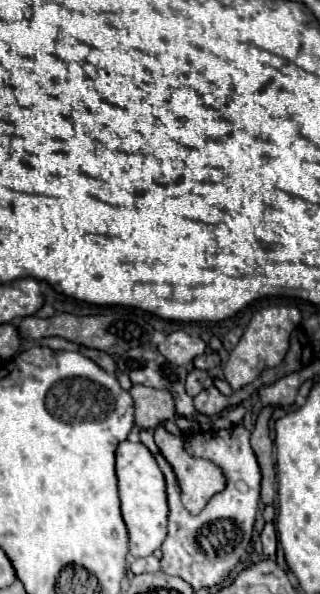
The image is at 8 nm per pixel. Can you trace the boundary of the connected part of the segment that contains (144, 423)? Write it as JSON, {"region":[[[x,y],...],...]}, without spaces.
{"region":[[[134,384],[130,388],[130,396],[134,398],[134,420],[138,428],[152,430],[160,426],[164,420],[170,420],[176,416],[174,410],[174,398],[168,390],[156,390],[142,384]]]}

